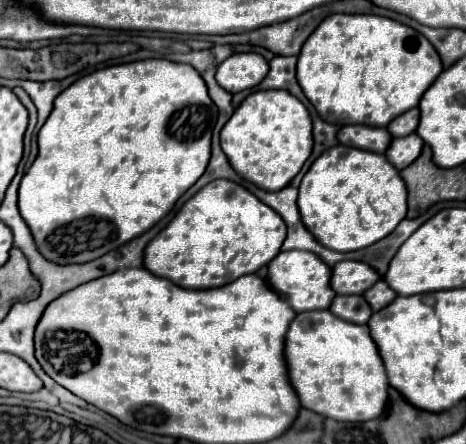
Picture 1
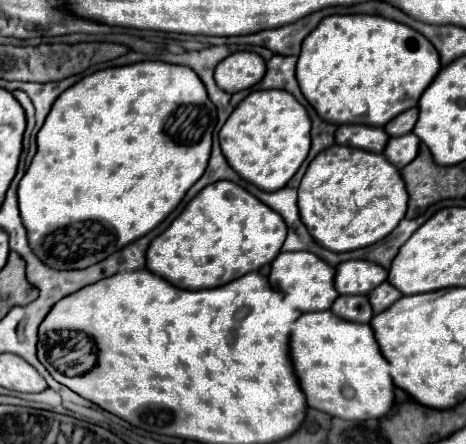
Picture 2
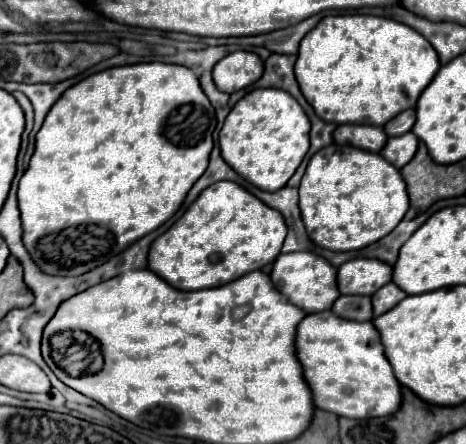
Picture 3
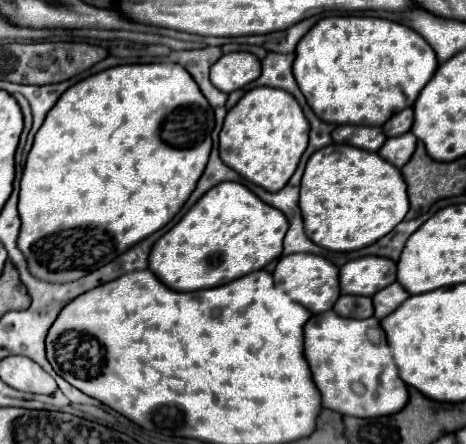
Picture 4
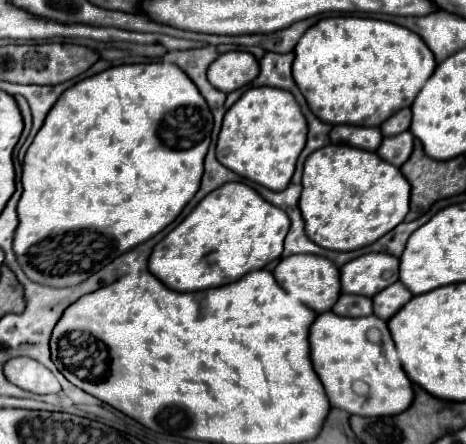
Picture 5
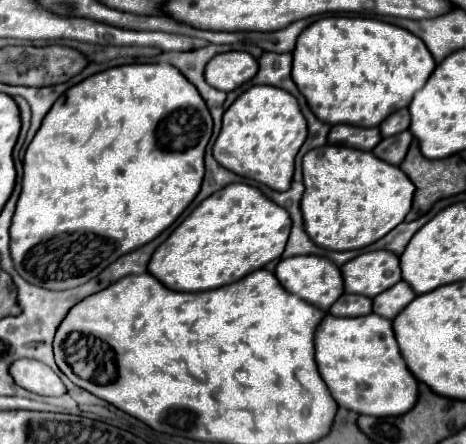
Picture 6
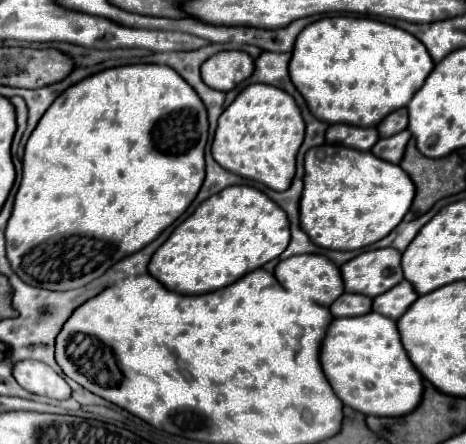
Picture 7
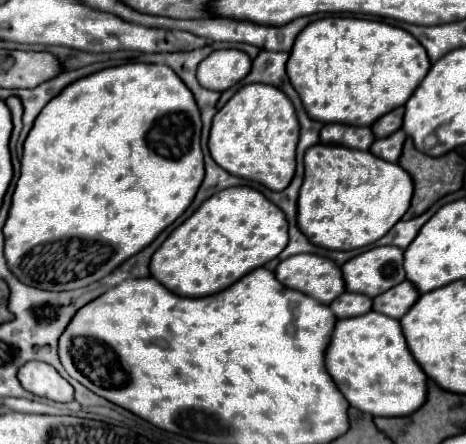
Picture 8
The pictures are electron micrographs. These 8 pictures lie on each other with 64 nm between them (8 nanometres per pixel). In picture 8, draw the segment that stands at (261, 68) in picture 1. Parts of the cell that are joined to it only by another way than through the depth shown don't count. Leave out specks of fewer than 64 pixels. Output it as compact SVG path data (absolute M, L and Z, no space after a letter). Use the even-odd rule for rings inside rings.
M216 50L200 62L198 80L208 90L224 92L240 82L252 68L252 60L240 50Z

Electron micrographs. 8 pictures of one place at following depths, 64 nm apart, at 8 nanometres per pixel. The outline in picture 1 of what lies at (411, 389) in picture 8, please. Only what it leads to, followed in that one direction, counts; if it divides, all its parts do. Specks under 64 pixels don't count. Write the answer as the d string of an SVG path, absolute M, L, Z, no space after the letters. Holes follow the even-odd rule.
M330 310L298 312L286 332L284 358L302 408L338 422L366 422L384 412L388 400L386 368L366 326L348 324L332 316Z

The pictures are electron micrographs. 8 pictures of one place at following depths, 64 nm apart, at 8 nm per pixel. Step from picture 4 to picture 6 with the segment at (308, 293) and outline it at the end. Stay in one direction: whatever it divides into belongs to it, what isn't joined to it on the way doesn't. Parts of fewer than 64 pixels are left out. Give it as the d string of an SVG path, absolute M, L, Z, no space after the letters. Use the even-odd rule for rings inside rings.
M292 256L292 258L284 258L278 262L276 270L274 270L278 282L292 292L294 296L302 298L304 302L314 304L316 308L328 312L328 308L340 298L340 294L344 292L344 284L342 284L342 274L340 268L330 262L328 258L322 256Z

